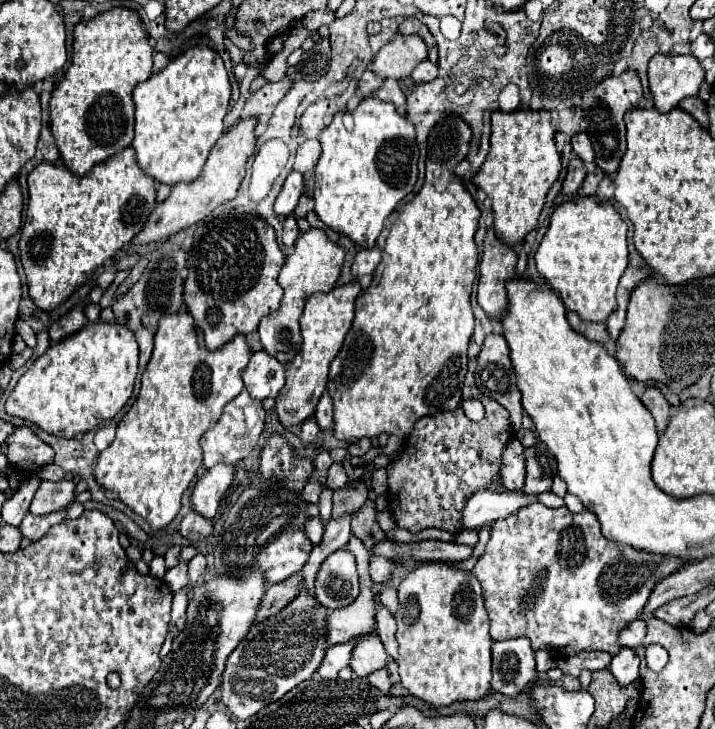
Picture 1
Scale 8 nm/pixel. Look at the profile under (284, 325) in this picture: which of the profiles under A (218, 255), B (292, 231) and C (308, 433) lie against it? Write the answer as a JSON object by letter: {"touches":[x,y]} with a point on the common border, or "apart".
{"A":{"touches":[281,297]},"B":{"touches":[295,241]},"C":"apart"}

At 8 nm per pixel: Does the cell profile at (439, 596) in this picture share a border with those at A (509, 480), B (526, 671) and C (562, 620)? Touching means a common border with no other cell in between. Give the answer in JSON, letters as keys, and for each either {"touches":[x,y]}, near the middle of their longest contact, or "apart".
{"A":"apart","B":{"touches":[490,665]},"C":{"touches":[484,604]}}

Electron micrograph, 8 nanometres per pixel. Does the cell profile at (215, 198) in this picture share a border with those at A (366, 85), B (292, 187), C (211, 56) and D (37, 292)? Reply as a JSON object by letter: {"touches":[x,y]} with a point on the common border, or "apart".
{"A":"apart","B":"apart","C":{"touches":[204,164]},"D":{"touches":[143,225]}}

